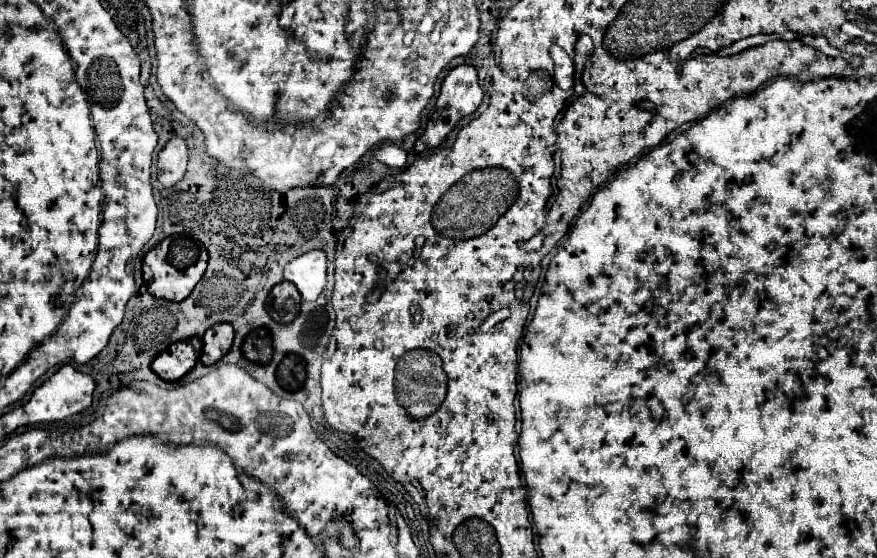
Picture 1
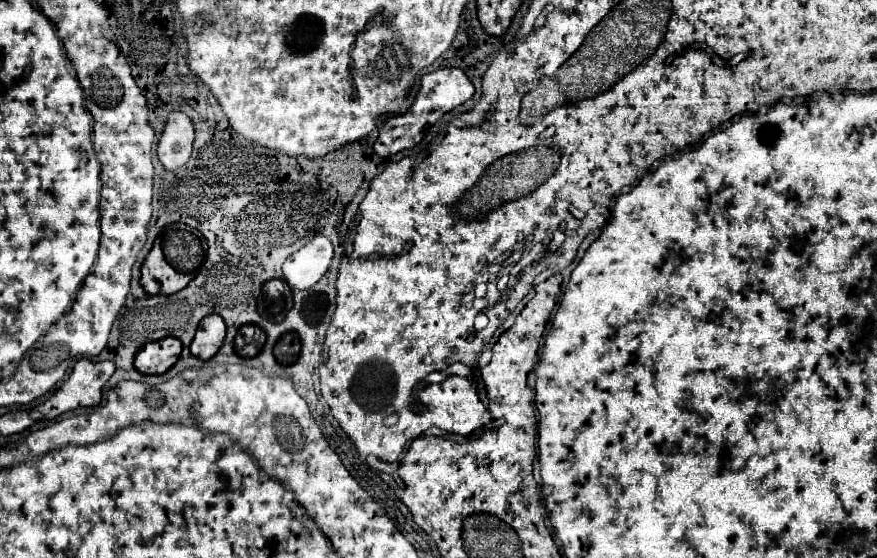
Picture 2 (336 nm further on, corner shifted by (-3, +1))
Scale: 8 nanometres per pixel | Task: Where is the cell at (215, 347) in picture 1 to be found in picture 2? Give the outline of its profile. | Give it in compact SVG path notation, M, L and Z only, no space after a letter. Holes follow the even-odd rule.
M209 314L199 322L197 334L191 342L191 354L201 360L211 360L225 340L225 322L219 314Z

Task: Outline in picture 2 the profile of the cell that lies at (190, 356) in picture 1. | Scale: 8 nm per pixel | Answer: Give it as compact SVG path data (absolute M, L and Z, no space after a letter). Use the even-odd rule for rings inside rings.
M161 338L157 342L151 342L139 350L135 356L135 368L141 374L165 374L181 354L181 342L177 338Z

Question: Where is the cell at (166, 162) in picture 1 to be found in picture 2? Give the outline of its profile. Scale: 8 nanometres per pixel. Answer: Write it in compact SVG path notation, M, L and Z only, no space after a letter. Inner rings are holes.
M171 112L157 146L157 156L161 164L171 172L187 164L193 148L193 138L195 130L191 120L181 112Z

